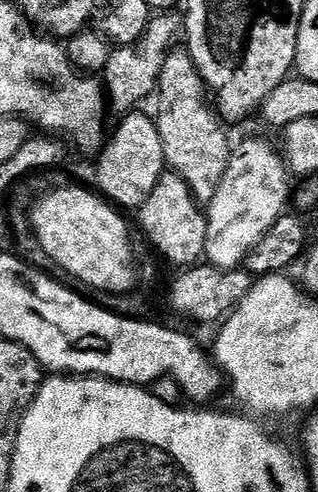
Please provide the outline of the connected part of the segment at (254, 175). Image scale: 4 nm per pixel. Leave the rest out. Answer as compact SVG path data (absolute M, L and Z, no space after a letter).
M253 138L250 142L241 142L232 147L229 155L229 163L223 172L223 178L219 184L215 196L207 203L205 223L207 224L207 236L205 237L205 253L208 265L217 266L220 270L232 270L240 267L245 258L259 244L259 240L272 226L278 222L282 214L286 213L285 201L290 201L291 175L286 167L284 157L276 149L273 150L265 142Z

